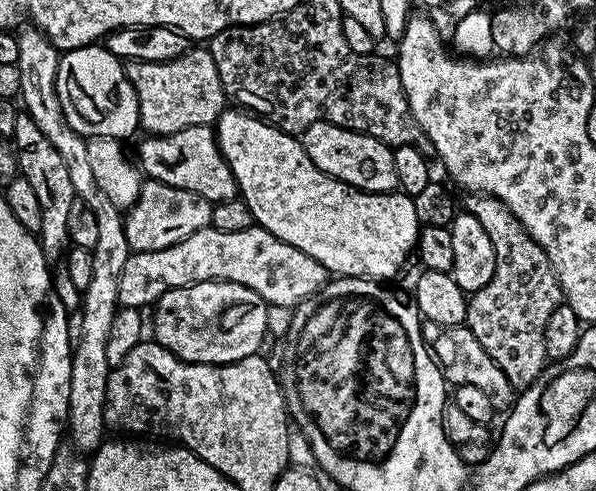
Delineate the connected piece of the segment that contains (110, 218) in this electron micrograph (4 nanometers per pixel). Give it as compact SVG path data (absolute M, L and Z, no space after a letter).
M26 25L23 31L17 32L18 44L20 45L20 57L17 65L20 69L20 96L21 106L24 108L25 114L32 117L32 121L36 121L36 125L40 125L40 133L44 133L44 137L48 137L48 141L52 141L52 145L56 145L56 153L60 153L60 157L64 161L64 166L68 169L68 177L72 181L72 189L79 202L88 205L88 209L92 209L92 213L96 217L97 236L96 245L92 248L94 256L92 257L92 279L90 280L86 291L80 295L80 316L82 315L82 324L76 327L76 342L72 347L70 364L72 365L72 373L70 374L70 418L68 420L68 439L73 446L77 447L83 453L93 453L102 446L104 436L102 431L107 430L106 422L104 421L104 401L106 400L106 390L108 389L108 377L110 376L110 366L108 365L108 332L112 330L112 317L116 317L119 309L118 294L120 293L120 273L124 273L124 261L128 261L128 257L132 254L128 245L128 237L126 236L126 221L124 211L112 204L111 198L107 196L96 185L95 174L92 173L91 164L88 162L87 140L83 136L77 135L68 125L68 121L64 117L64 113L60 109L60 99L56 93L56 73L58 72L58 60L60 52L57 47L53 47L48 41L48 37L43 31L38 30L33 25Z

